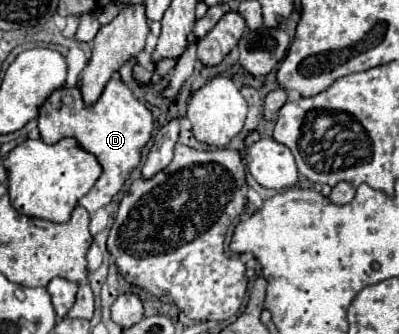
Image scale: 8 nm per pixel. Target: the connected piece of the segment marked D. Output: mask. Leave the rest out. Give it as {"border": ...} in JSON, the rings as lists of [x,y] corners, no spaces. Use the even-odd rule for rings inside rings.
{"border":[[[112,78],[108,82],[100,100],[94,106],[84,106],[78,88],[72,90],[64,88],[64,90],[72,94],[72,100],[74,104],[78,104],[78,108],[64,108],[62,104],[64,92],[56,90],[40,108],[38,128],[46,144],[56,144],[64,138],[76,138],[84,146],[84,150],[94,154],[96,160],[100,162],[104,176],[100,176],[98,184],[78,202],[90,214],[94,214],[98,208],[104,208],[110,202],[110,198],[124,186],[130,172],[140,164],[142,150],[152,136],[154,118],[152,112],[130,92],[130,88],[120,78]]]}

